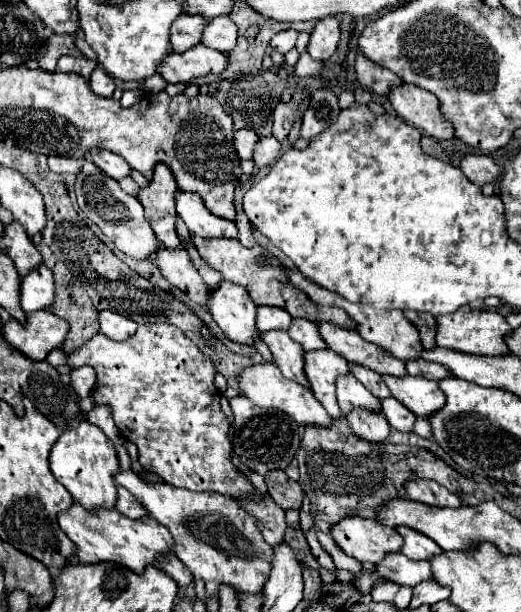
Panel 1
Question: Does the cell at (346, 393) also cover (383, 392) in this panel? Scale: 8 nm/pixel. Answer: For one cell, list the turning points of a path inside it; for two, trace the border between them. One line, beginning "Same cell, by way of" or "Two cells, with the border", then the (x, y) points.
Two cells, with the border (350, 373), (380, 401)

